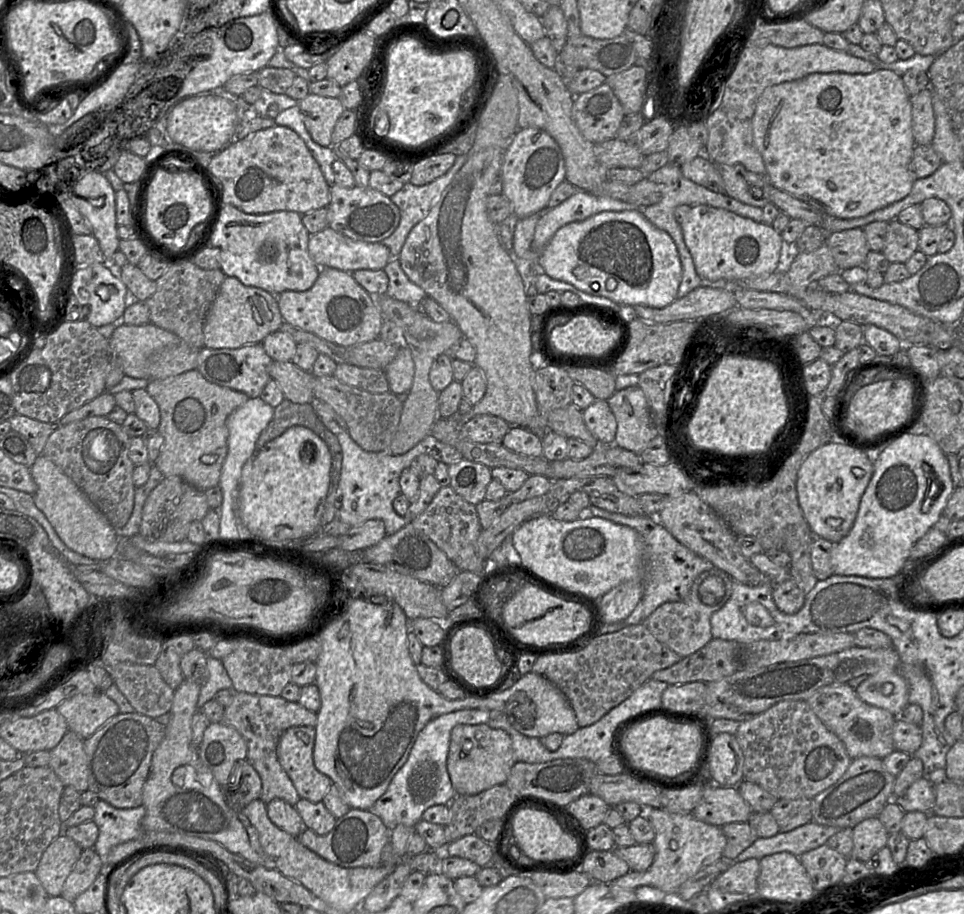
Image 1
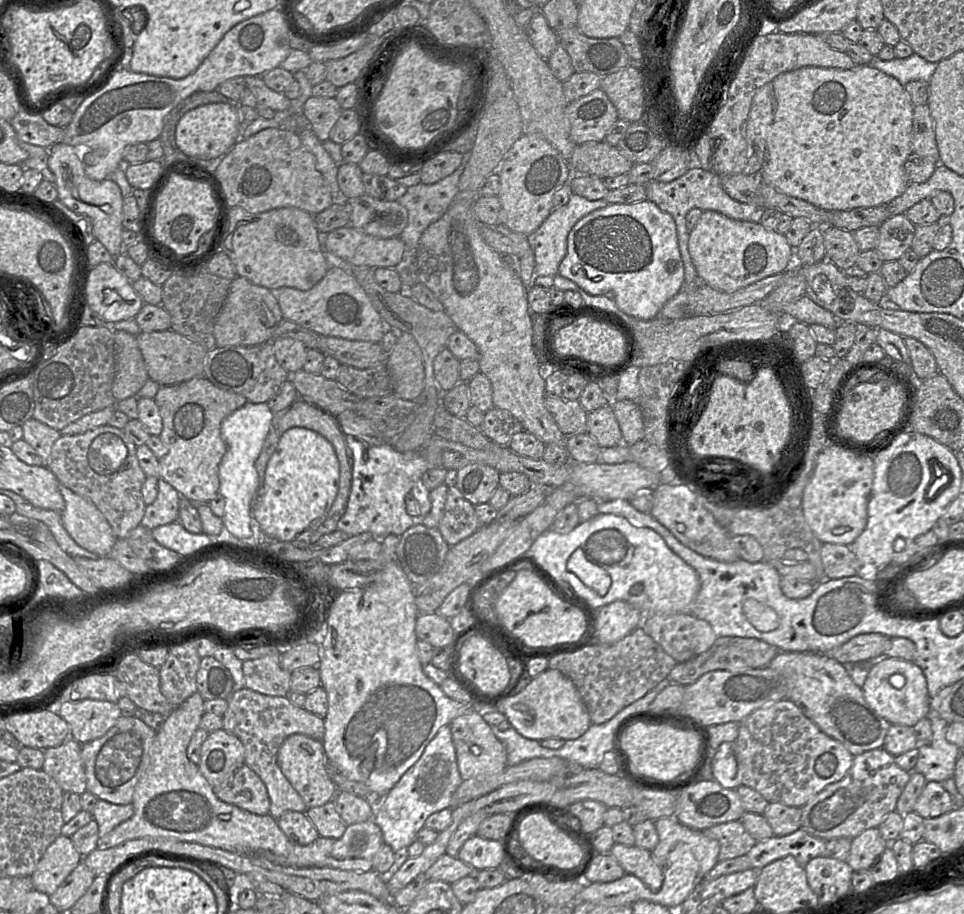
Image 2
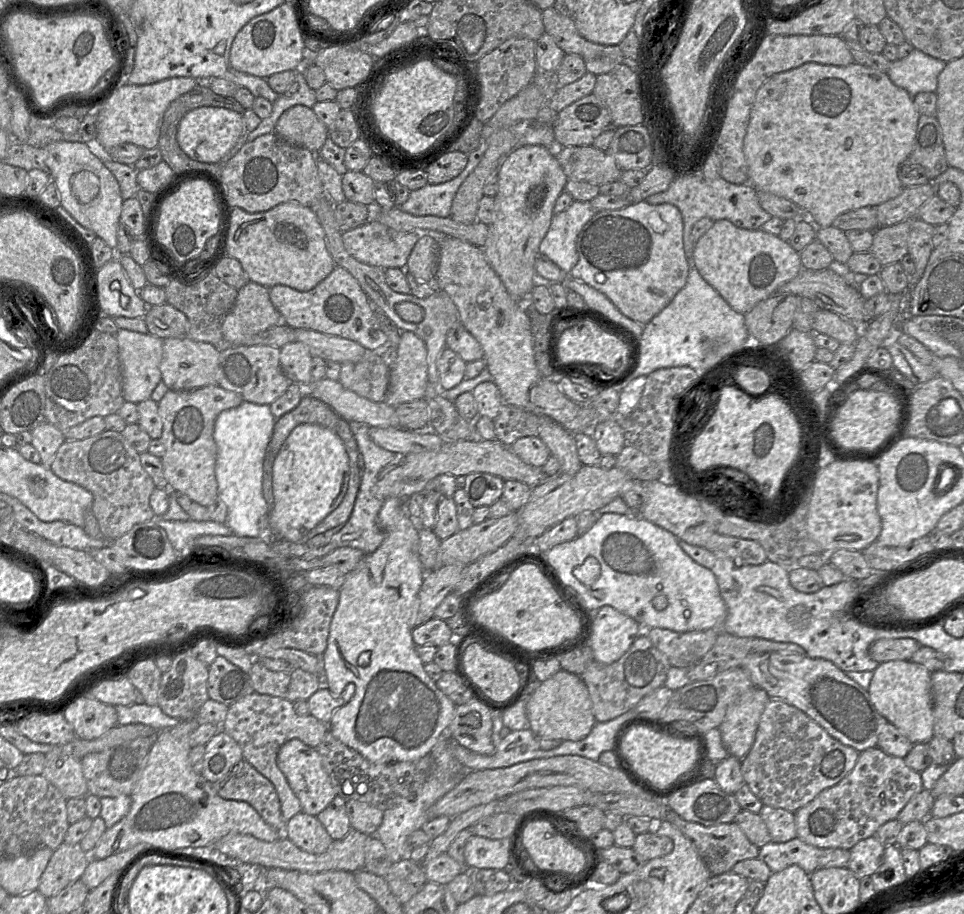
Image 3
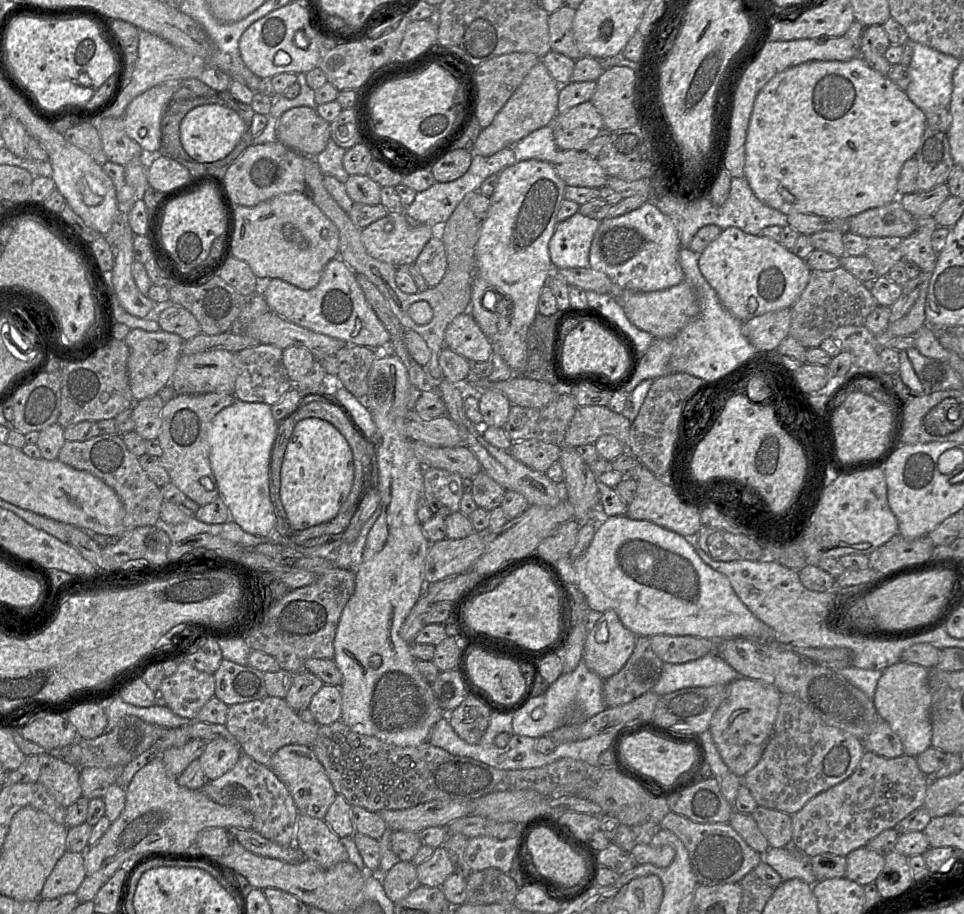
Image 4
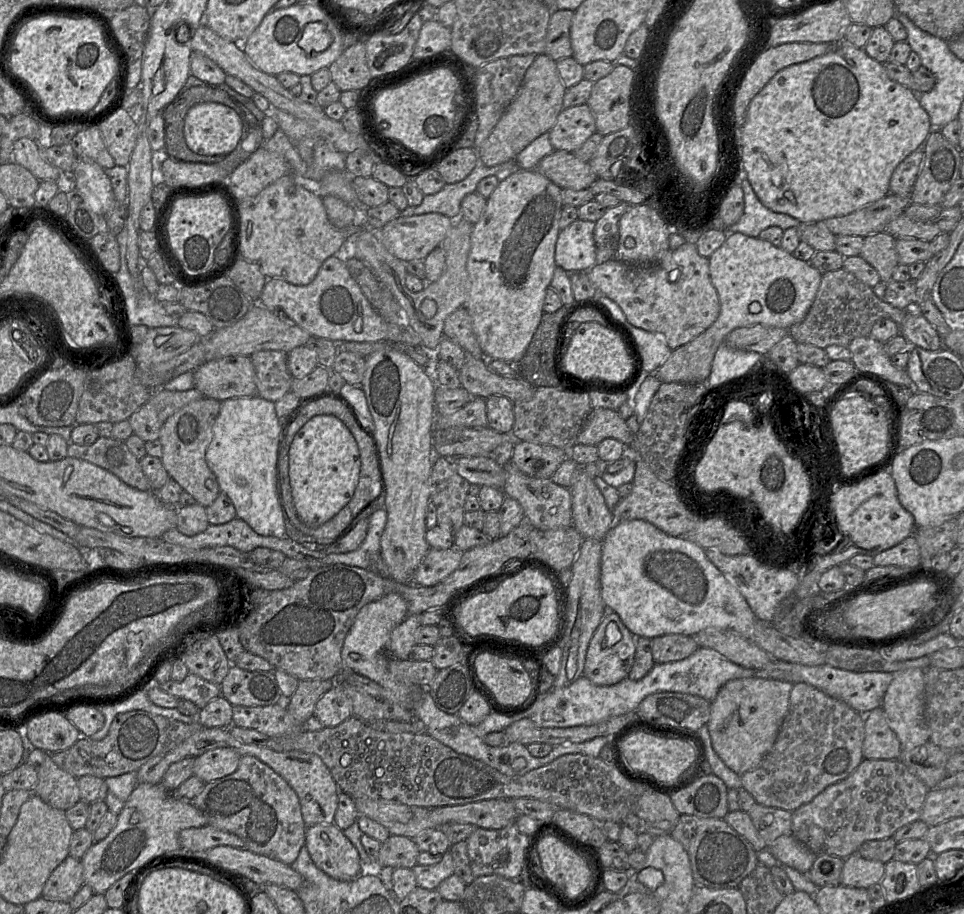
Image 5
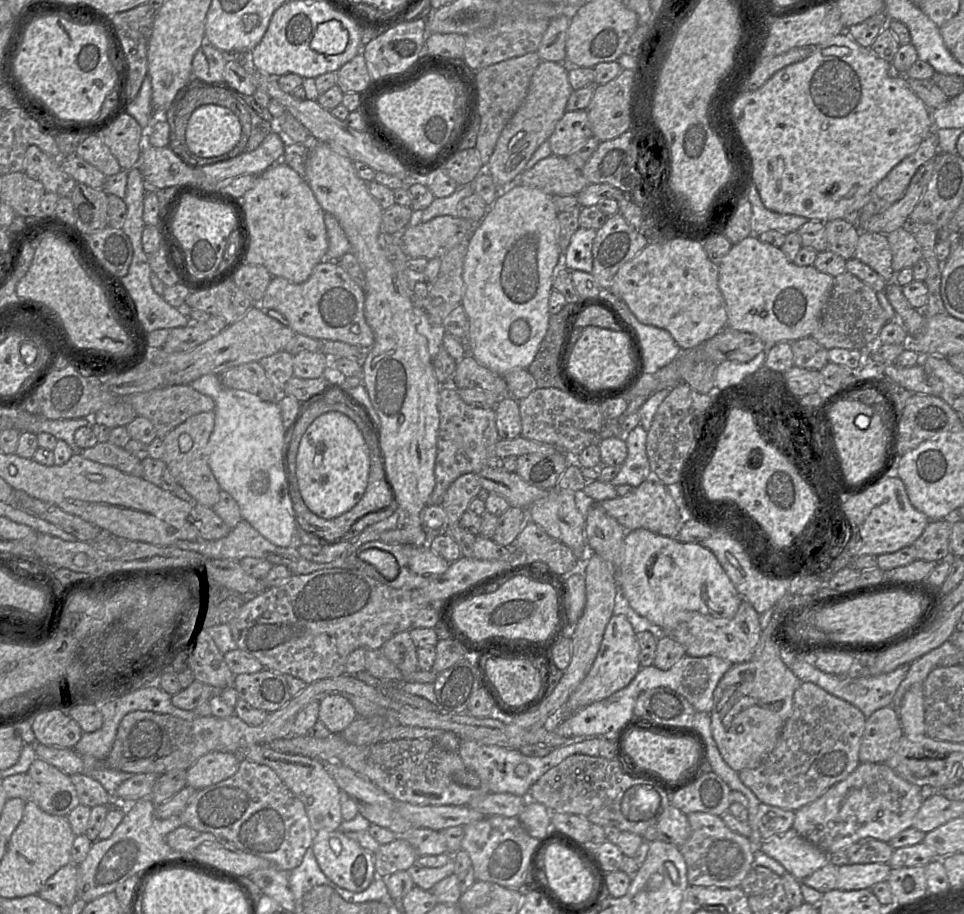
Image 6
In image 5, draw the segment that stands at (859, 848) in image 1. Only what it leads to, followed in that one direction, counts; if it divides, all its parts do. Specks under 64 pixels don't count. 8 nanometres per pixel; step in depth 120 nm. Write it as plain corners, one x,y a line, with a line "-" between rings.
857,853
843,859
840,884
848,887
868,889
880,883
885,873
885,863
868,860

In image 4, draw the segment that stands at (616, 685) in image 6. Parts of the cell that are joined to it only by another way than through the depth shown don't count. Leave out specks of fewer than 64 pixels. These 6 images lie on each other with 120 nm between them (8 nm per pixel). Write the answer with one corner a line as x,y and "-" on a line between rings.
607,610
588,633
583,661
602,679
618,673
631,656
637,636
627,629
613,610

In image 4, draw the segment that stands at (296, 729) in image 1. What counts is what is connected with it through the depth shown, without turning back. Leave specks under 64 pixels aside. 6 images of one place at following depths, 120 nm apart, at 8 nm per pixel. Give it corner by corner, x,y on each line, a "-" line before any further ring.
289,744
281,747
272,756
270,769
287,787
300,814
324,819
337,793
311,747
301,744

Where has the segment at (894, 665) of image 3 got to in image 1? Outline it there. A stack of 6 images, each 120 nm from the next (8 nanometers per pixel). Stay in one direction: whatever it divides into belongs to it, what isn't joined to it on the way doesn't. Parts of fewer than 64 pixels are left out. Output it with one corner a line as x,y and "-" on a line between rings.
881,670
869,675
855,692
865,703
883,708
896,717
909,704
908,684
897,670

